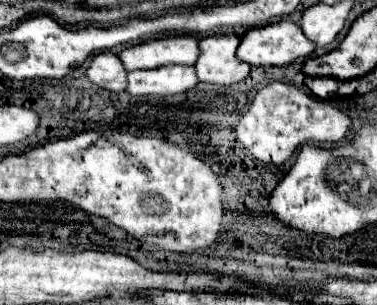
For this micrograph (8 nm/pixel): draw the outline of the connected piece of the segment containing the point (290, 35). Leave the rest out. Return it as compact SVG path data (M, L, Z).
M290 20L248 30L238 46L238 58L252 66L286 66L312 54L316 44Z

